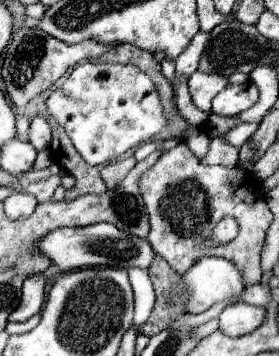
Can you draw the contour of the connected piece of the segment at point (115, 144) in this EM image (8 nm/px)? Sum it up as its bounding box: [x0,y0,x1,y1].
[48,64,168,166]

